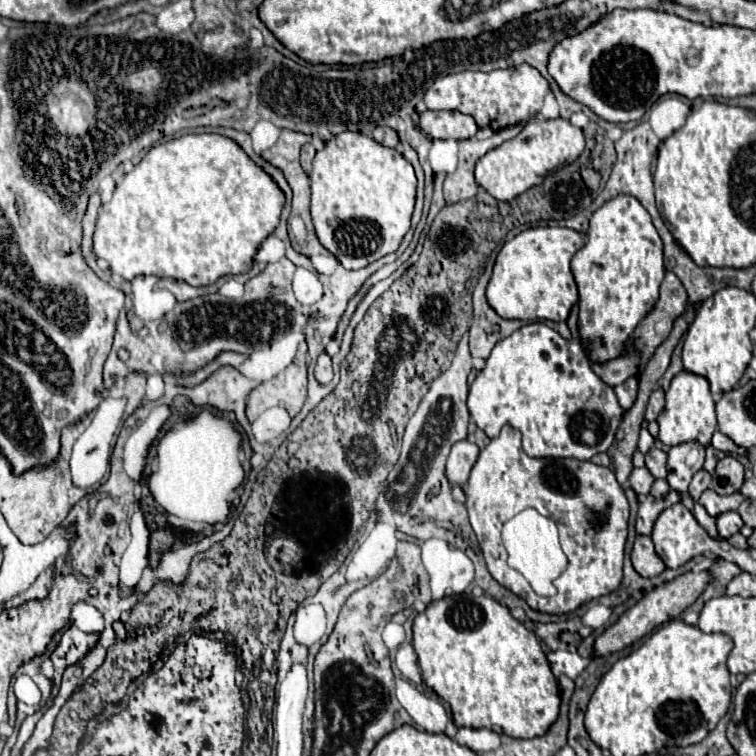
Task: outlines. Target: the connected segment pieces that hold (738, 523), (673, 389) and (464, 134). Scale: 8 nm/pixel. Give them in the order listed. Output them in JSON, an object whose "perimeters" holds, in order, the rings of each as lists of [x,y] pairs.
{"perimeters":[[[[727,512],[717,518],[717,532],[723,538],[731,538],[733,534],[737,534],[741,530],[741,526],[743,526],[743,520],[737,512]]],[[[685,370],[679,372],[665,394],[665,408],[657,416],[657,424],[659,424],[657,440],[661,440],[665,446],[677,446],[683,442],[699,442],[703,448],[707,448],[711,444],[713,432],[717,430],[715,402],[711,398],[707,378],[685,372]]],[[[445,110],[421,112],[417,128],[433,140],[435,138],[465,140],[465,138],[475,136],[475,132],[477,132],[477,124],[471,116],[461,114],[461,112],[445,112]]]]}

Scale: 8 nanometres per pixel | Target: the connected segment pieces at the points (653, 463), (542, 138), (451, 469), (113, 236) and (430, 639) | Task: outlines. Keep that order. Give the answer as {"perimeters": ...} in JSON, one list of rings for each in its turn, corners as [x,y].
{"perimeters":[[[[651,448],[645,454],[645,466],[647,466],[647,470],[651,472],[653,478],[665,478],[667,476],[665,462],[667,462],[667,454],[663,450],[659,450],[659,448]]],[[[563,118],[555,120],[529,120],[529,124],[513,138],[501,146],[489,150],[475,166],[475,180],[497,200],[513,200],[531,186],[543,182],[543,178],[557,166],[571,164],[585,150],[585,138],[581,128],[571,126]]],[[[459,440],[451,446],[451,454],[447,458],[447,478],[455,486],[463,486],[469,478],[469,472],[479,456],[479,446],[469,440]]],[[[187,134],[187,136],[181,136],[177,140],[169,140],[169,142],[163,142],[159,146],[153,146],[143,156],[143,160],[117,184],[117,188],[113,192],[113,198],[109,202],[105,202],[99,210],[99,218],[97,218],[97,226],[95,226],[95,234],[93,234],[93,250],[95,250],[97,258],[109,262],[111,274],[115,274],[123,280],[133,280],[135,276],[153,274],[153,276],[159,276],[159,278],[183,280],[191,286],[207,286],[207,284],[213,284],[215,280],[219,280],[221,276],[241,274],[241,272],[251,270],[253,256],[255,256],[259,244],[279,224],[281,210],[283,210],[283,200],[285,200],[285,196],[279,190],[279,186],[259,166],[255,166],[249,160],[249,156],[241,150],[241,146],[235,144],[231,138],[225,138],[225,136],[219,136],[219,134]]],[[[459,594],[459,596],[447,596],[443,600],[431,602],[427,606],[425,612],[417,614],[413,620],[413,648],[419,656],[419,668],[421,668],[421,676],[423,682],[435,690],[437,696],[441,696],[449,706],[451,706],[451,714],[453,714],[453,722],[457,726],[469,726],[469,728],[493,728],[493,730],[501,730],[503,734],[511,736],[511,738],[537,738],[543,736],[547,732],[547,728],[555,722],[557,714],[559,714],[559,688],[557,688],[557,680],[549,668],[547,656],[541,648],[541,640],[537,638],[535,632],[531,632],[523,622],[515,620],[509,614],[509,608],[499,604],[495,598],[483,594],[483,596],[473,596],[473,594]]]]}

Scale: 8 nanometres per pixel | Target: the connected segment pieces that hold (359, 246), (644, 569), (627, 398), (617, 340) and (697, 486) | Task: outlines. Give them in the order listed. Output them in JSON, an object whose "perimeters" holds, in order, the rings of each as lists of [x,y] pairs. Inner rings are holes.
{"perimeters":[[[[341,132],[325,144],[313,158],[311,180],[311,218],[319,242],[347,268],[357,270],[367,264],[397,252],[403,236],[411,228],[411,214],[415,206],[417,178],[413,166],[393,148],[377,144],[361,132]]],[[[637,536],[633,552],[631,552],[631,562],[633,562],[633,568],[643,578],[653,578],[665,570],[665,564],[655,554],[653,540],[649,536]]],[[[631,376],[631,378],[627,378],[627,382],[623,382],[623,384],[619,384],[619,386],[613,388],[615,396],[617,396],[617,400],[619,400],[619,404],[621,404],[623,410],[629,410],[635,404],[637,382],[639,382],[637,376]]],[[[619,194],[607,200],[599,210],[595,210],[589,222],[587,242],[573,256],[571,270],[579,286],[579,324],[577,326],[579,326],[581,338],[591,344],[589,360],[607,362],[621,356],[623,348],[629,344],[631,332],[657,302],[659,284],[665,276],[663,242],[651,222],[651,216],[647,214],[647,210],[643,210],[643,204],[637,198],[631,198],[631,194]]],[[[699,470],[699,472],[693,476],[693,480],[691,480],[687,492],[689,492],[689,496],[691,496],[693,500],[699,500],[701,492],[707,490],[709,484],[711,484],[711,474],[707,474],[705,470]]]]}

